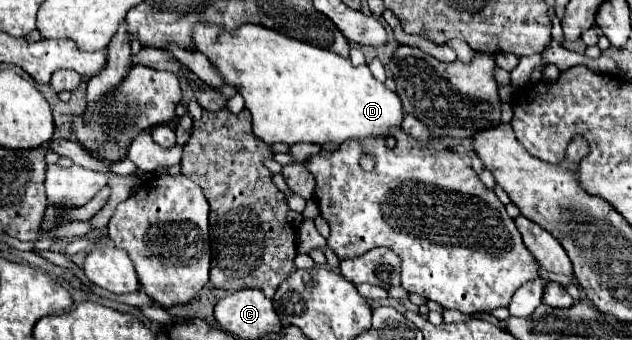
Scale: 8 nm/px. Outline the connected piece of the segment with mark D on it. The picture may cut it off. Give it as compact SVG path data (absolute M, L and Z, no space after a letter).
M198 22L194 24L192 38L196 50L212 62L224 84L234 86L238 94L244 96L244 106L252 114L252 132L258 134L258 138L268 146L276 142L284 142L288 146L296 142L342 144L346 140L382 136L390 128L398 128L402 124L402 102L398 94L378 82L366 64L354 68L348 58L322 48L314 48L312 44L294 40L282 32L252 22L242 24L234 32L220 30L212 22Z

